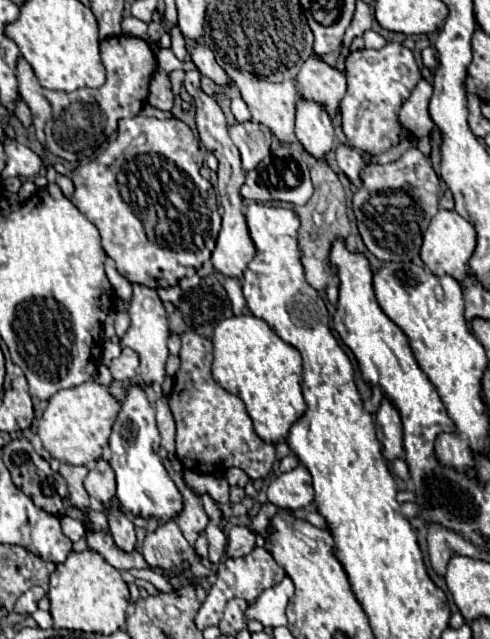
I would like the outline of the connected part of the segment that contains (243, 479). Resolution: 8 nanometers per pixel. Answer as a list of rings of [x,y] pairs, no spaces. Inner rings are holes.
[[[231,467],[231,469],[227,469],[227,481],[229,481],[229,485],[233,485],[233,487],[245,487],[247,485],[247,481],[249,481],[249,477],[247,477],[247,473],[245,471],[241,471],[241,469],[237,469],[237,467]]]

